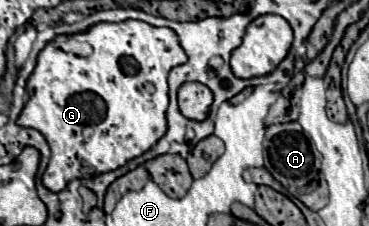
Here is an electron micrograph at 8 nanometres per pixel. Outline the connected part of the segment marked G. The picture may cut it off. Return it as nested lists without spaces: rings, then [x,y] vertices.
[[[134,19],[120,21],[120,23],[96,23],[96,25],[88,27],[84,33],[76,33],[76,35],[72,35],[72,37],[74,37],[76,41],[86,41],[86,43],[90,43],[92,55],[88,55],[88,57],[78,57],[78,55],[74,55],[74,53],[62,51],[62,49],[56,45],[56,41],[50,41],[50,43],[38,53],[36,67],[34,67],[32,75],[28,77],[28,83],[26,83],[26,87],[30,89],[30,99],[26,101],[22,113],[20,113],[18,119],[16,119],[18,125],[22,125],[22,127],[32,127],[32,129],[40,131],[40,133],[46,137],[48,145],[50,145],[50,163],[48,163],[48,167],[46,167],[46,171],[44,171],[44,175],[42,175],[42,183],[44,183],[50,191],[54,191],[54,193],[62,191],[62,189],[68,185],[68,181],[72,181],[74,177],[82,177],[82,179],[84,179],[84,177],[88,177],[88,175],[94,177],[94,175],[98,175],[98,173],[106,173],[106,171],[110,171],[110,169],[118,169],[118,167],[122,167],[126,161],[130,161],[130,159],[142,155],[146,149],[150,149],[150,147],[158,141],[158,137],[162,137],[162,135],[166,133],[166,105],[168,105],[168,81],[166,81],[166,79],[168,79],[168,73],[170,73],[172,67],[182,65],[182,63],[186,63],[186,59],[188,59],[186,53],[184,53],[184,49],[180,47],[178,35],[176,35],[172,29],[168,29],[168,27],[152,27],[152,25],[144,23],[144,21],[134,21]]]

